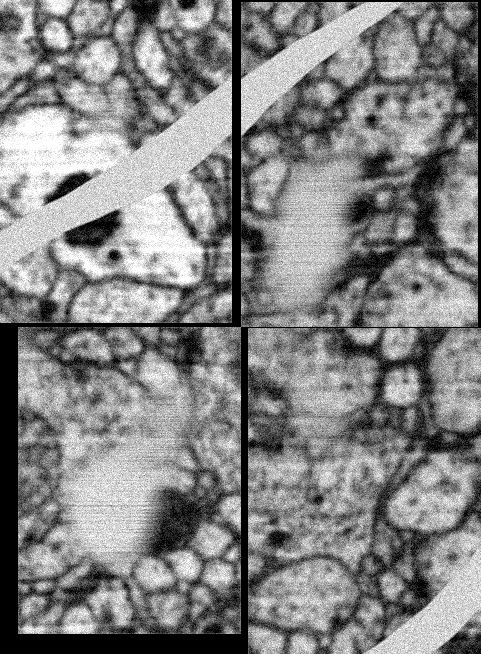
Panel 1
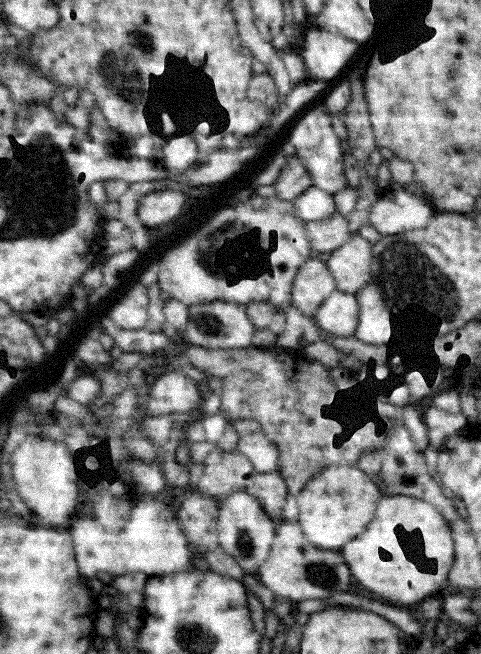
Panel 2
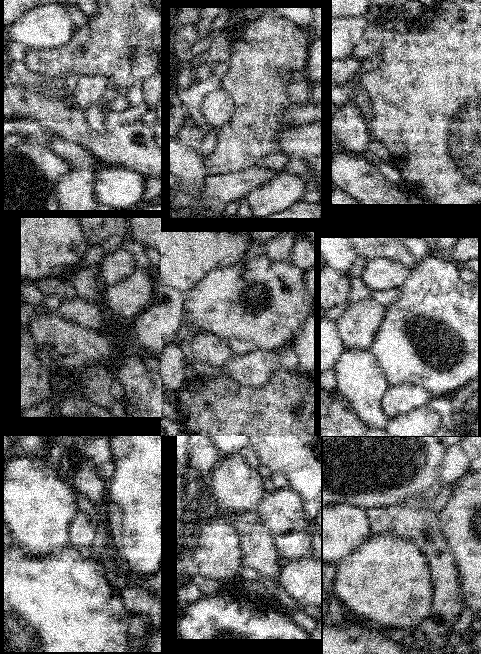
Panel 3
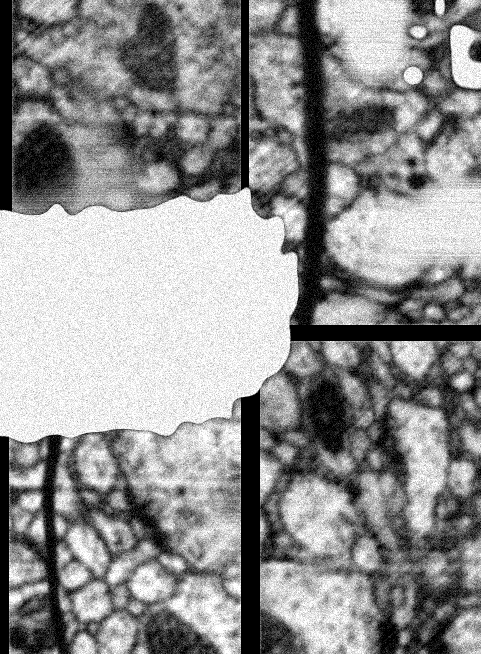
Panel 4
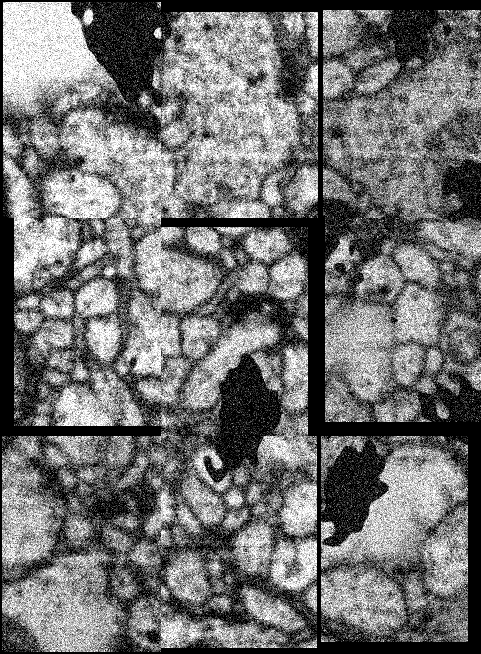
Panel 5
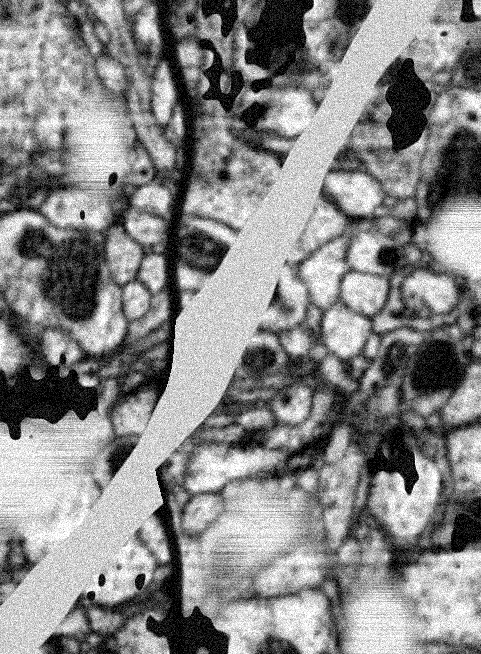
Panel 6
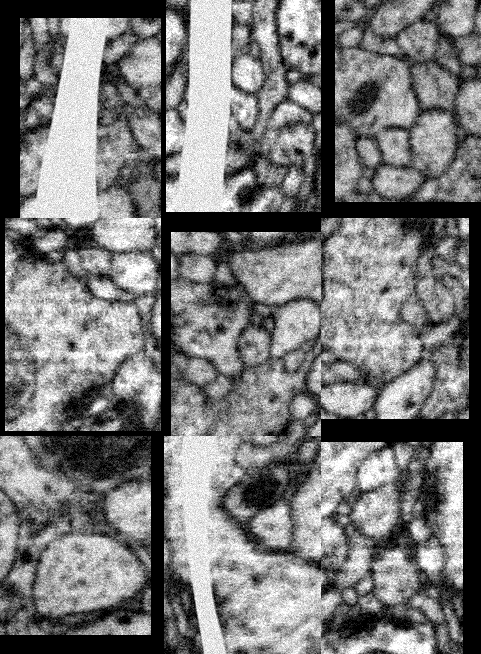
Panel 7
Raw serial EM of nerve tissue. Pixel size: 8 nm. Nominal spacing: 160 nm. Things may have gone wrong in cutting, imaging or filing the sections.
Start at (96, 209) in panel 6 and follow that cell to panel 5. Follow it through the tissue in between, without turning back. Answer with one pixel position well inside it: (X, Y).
(376, 280)

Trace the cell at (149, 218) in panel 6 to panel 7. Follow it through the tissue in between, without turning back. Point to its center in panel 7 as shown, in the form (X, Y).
(475, 50)

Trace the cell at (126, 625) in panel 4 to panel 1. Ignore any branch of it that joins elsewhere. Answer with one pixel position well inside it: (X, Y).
(88, 15)

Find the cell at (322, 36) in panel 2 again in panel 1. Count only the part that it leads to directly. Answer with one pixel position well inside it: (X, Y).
(159, 376)

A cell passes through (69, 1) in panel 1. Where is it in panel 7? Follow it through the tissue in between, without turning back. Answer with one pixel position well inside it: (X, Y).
(373, 91)

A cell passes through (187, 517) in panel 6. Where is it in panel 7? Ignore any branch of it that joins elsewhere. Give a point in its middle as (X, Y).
(327, 541)

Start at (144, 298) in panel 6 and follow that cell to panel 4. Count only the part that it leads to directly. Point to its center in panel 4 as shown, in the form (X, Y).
(332, 18)

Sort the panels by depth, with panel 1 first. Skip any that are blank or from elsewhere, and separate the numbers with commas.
1, 5, 7, 3, 4, 2, 6

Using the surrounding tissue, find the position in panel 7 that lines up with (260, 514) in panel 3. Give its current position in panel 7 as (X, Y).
(346, 535)

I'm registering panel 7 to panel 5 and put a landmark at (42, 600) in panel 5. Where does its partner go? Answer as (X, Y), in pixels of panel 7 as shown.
(311, 603)

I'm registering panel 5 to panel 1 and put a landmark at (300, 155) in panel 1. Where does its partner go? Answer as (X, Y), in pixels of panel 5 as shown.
(183, 460)

